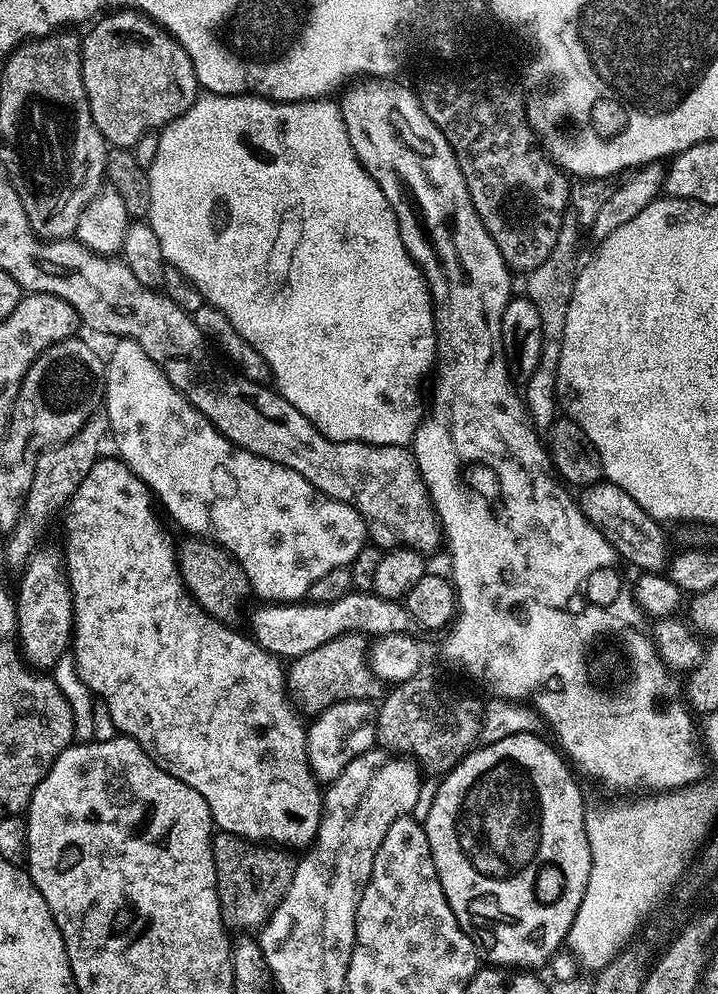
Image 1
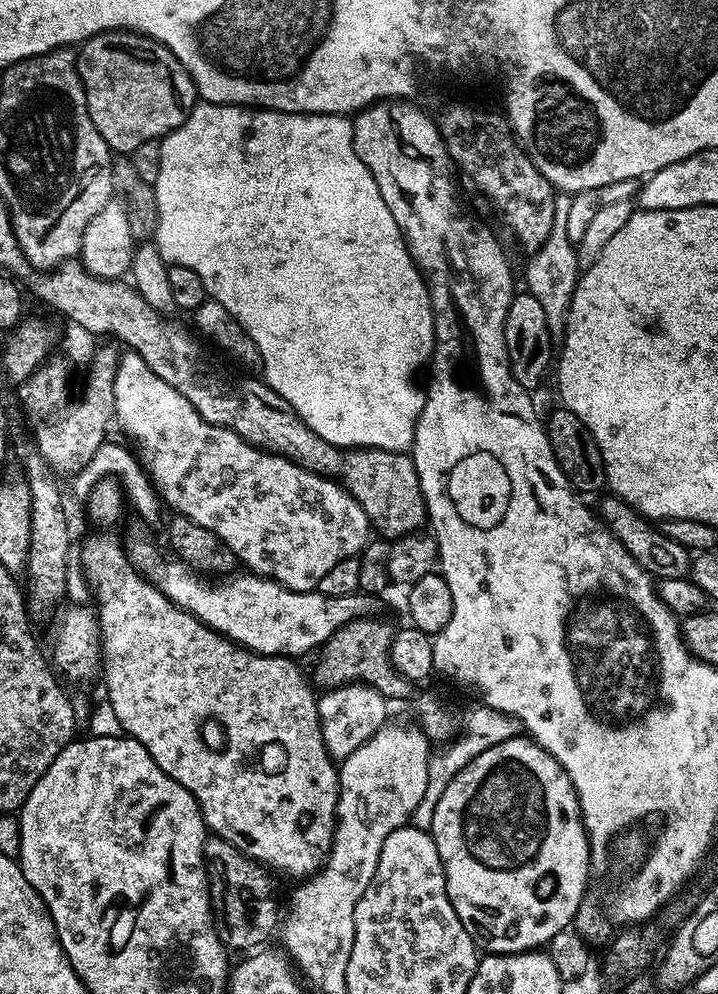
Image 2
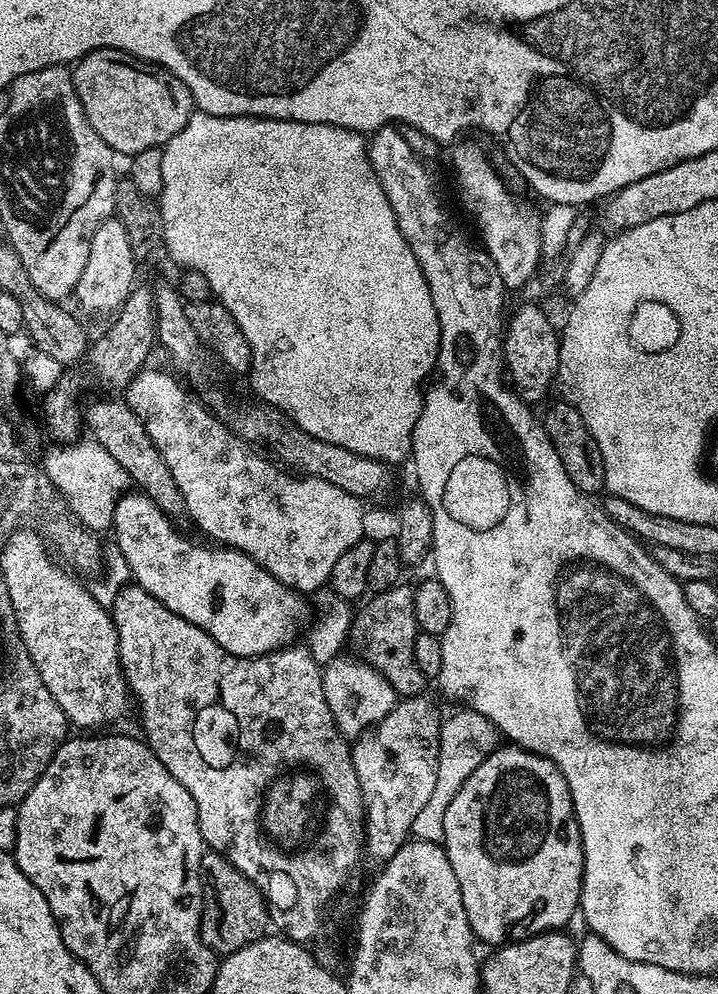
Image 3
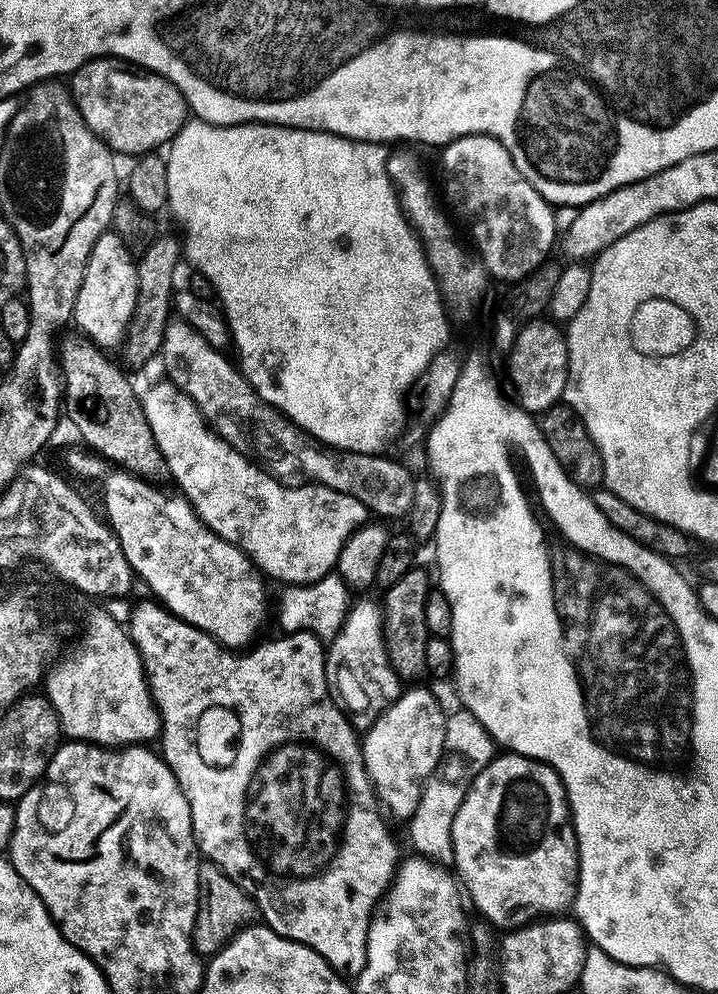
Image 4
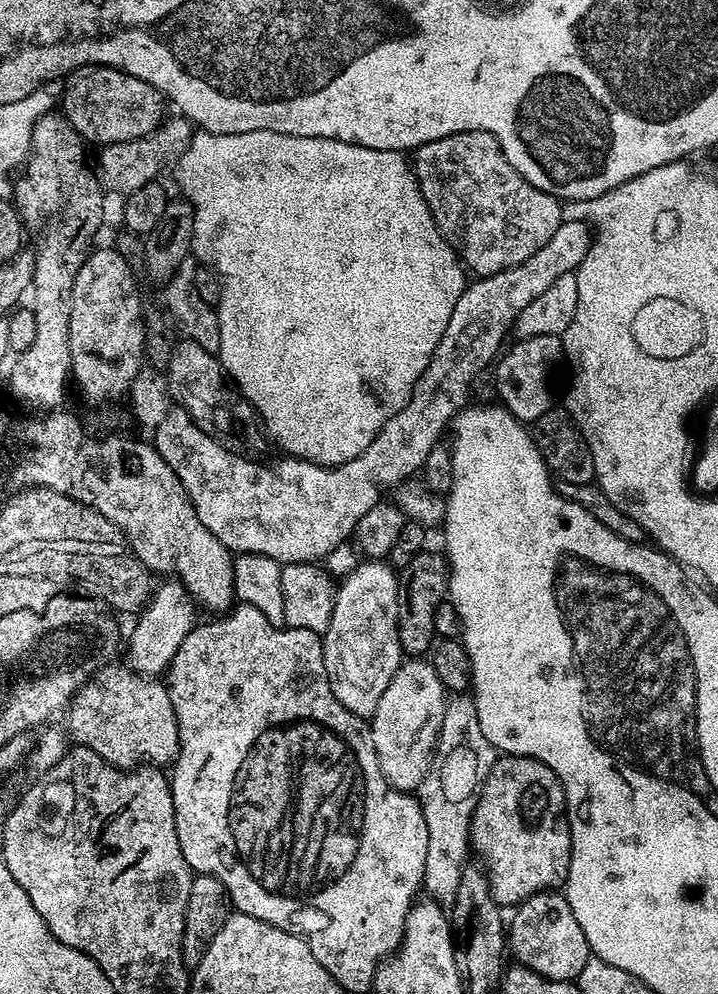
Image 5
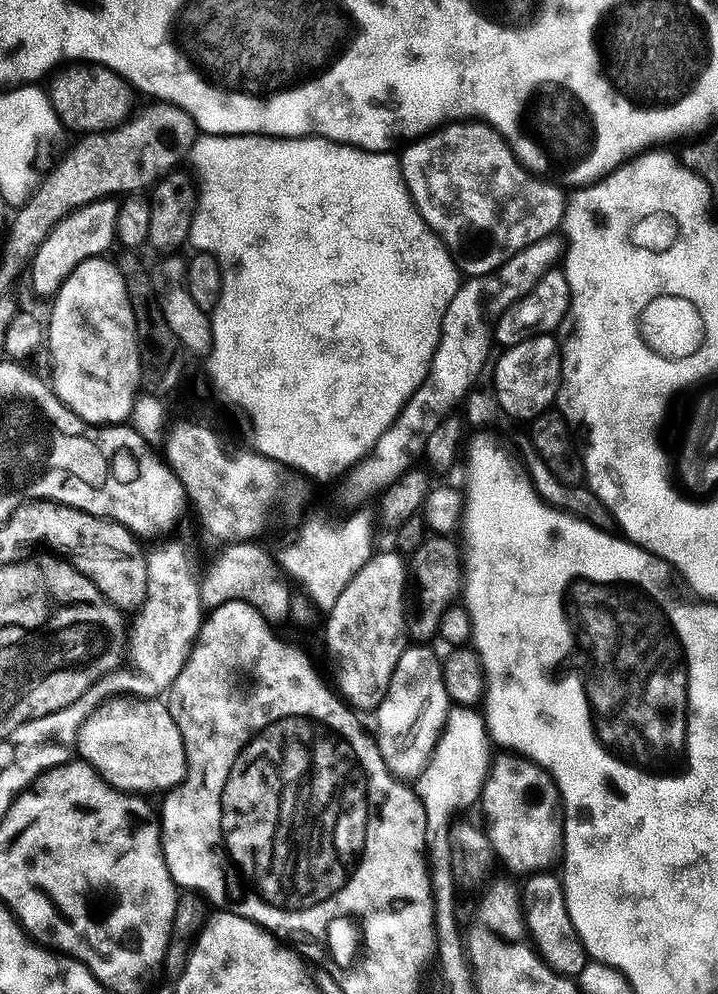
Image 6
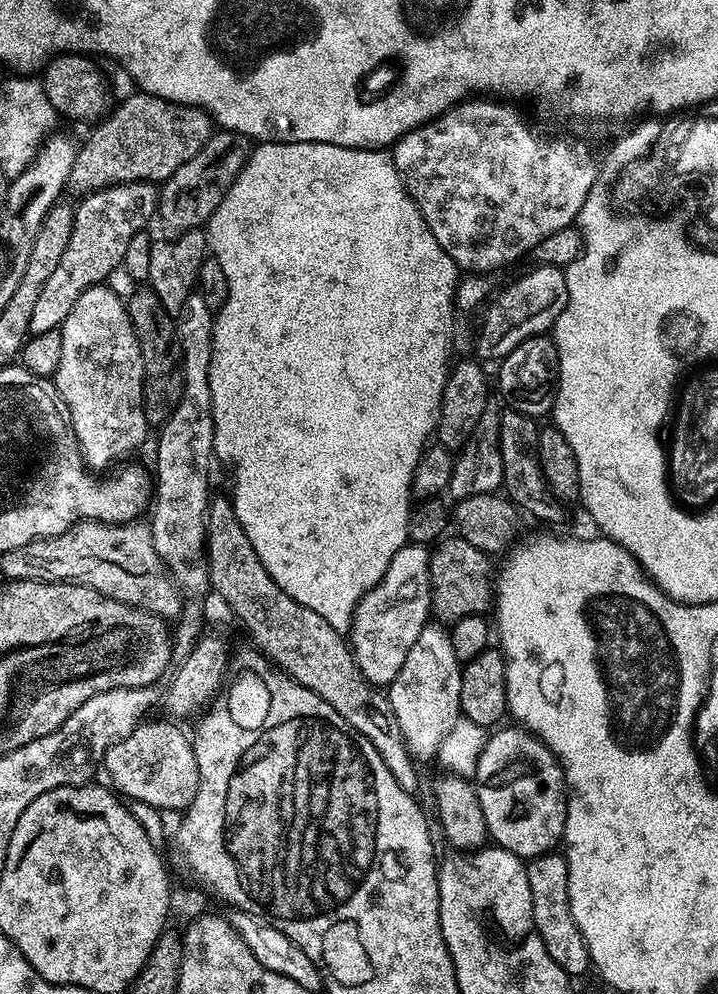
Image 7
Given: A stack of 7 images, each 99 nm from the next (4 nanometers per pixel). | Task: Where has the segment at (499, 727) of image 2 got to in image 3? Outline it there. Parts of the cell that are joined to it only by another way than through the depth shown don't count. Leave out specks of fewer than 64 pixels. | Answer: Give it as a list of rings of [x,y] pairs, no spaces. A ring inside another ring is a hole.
[[[467,706],[461,709],[461,712],[454,713],[449,720],[445,719],[441,723],[434,790],[430,793],[426,806],[422,806],[418,818],[414,818],[411,835],[415,839],[435,844],[443,841],[442,818],[446,814],[446,806],[454,802],[454,794],[462,790],[462,782],[466,782],[466,778],[470,778],[470,774],[474,774],[474,770],[478,770],[478,766],[482,766],[482,762],[489,754],[495,752],[501,743],[501,733],[497,732],[495,726],[482,713]]]

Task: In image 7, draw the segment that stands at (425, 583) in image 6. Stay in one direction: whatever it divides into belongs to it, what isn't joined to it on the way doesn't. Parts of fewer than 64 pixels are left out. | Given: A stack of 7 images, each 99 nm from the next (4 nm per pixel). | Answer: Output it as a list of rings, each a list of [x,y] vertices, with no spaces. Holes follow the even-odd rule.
[[[452,534],[447,538],[441,539],[439,543],[431,549],[428,569],[430,570],[430,578],[432,579],[431,615],[435,617],[435,619],[437,616],[440,620],[455,622],[467,616],[487,613],[487,608],[489,611],[489,609],[493,607],[494,568],[492,572],[492,564],[488,560],[491,560],[489,553],[478,550],[478,546],[470,546],[470,542],[466,542],[458,534]]]

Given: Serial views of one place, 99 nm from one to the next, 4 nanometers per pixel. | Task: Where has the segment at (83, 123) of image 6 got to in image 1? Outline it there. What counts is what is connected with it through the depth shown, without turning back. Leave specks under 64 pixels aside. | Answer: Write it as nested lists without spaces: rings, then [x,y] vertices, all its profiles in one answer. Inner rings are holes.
[[[116,10],[111,14],[101,15],[91,27],[92,26],[93,28],[88,32],[88,37],[85,35],[80,45],[82,82],[86,86],[86,98],[90,102],[90,114],[94,118],[98,130],[104,135],[109,145],[131,149],[148,132],[156,132],[157,130],[163,129],[164,125],[171,124],[172,121],[179,118],[182,114],[186,114],[186,110],[190,110],[190,106],[196,101],[198,95],[198,85],[196,83],[196,75],[194,74],[194,66],[190,62],[190,58],[186,54],[184,47],[178,43],[167,30],[161,28],[156,21],[148,19],[148,17],[139,10]]]

